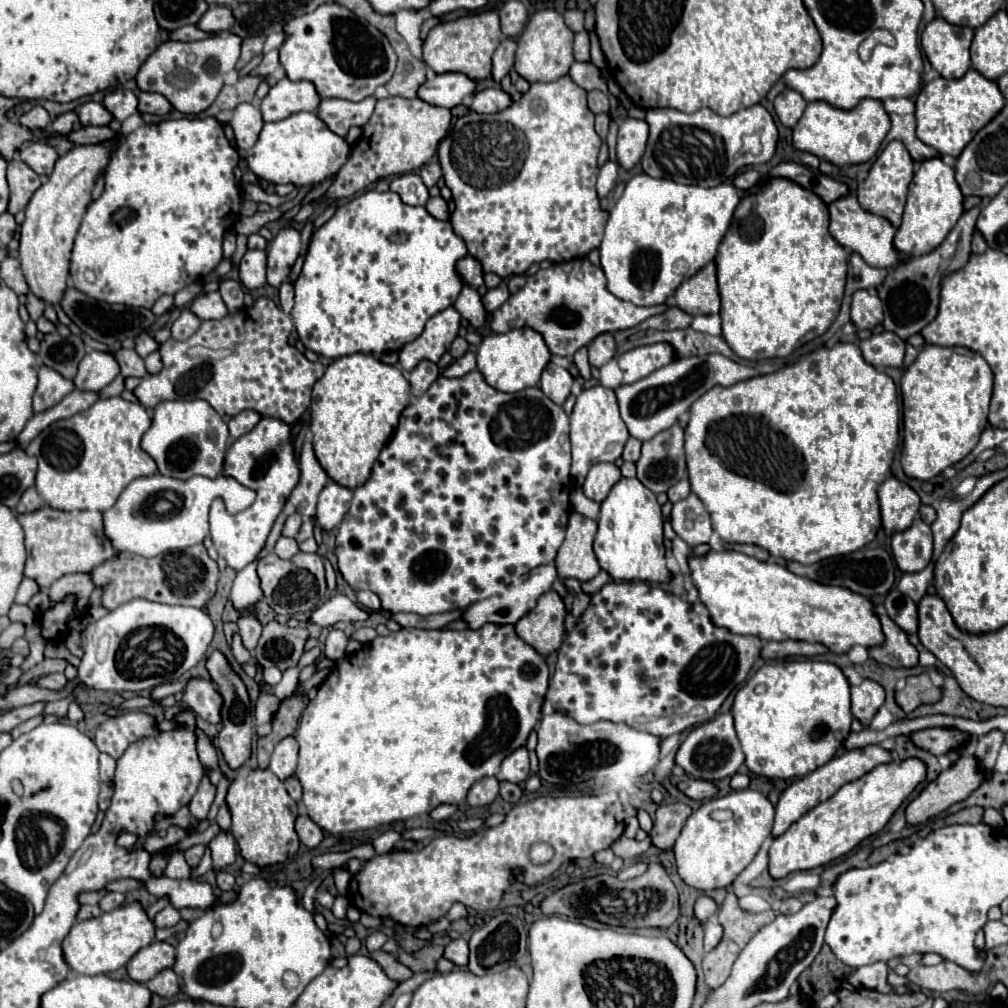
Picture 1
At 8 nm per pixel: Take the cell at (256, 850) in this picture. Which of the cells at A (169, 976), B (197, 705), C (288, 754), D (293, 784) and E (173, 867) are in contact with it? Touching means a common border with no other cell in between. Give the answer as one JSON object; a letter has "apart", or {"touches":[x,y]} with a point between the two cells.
{"A":"apart","B":"apart","C":{"touches":[274,774]},"D":{"touches":[288,794]},"E":"apart"}

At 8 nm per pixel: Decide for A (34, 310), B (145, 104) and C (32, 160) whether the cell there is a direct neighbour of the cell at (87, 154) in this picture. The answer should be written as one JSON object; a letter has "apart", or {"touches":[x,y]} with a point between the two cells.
{"A":{"touches":[36,295]},"B":"apart","C":{"touches":[53,168]}}

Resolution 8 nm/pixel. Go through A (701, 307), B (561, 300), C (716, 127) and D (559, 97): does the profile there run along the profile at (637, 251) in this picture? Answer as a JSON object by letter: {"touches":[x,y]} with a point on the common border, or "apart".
{"A":{"touches":[693,275]},"B":{"touches":[620,298]},"C":{"touches":[683,183]},"D":{"touches":[603,230]}}

